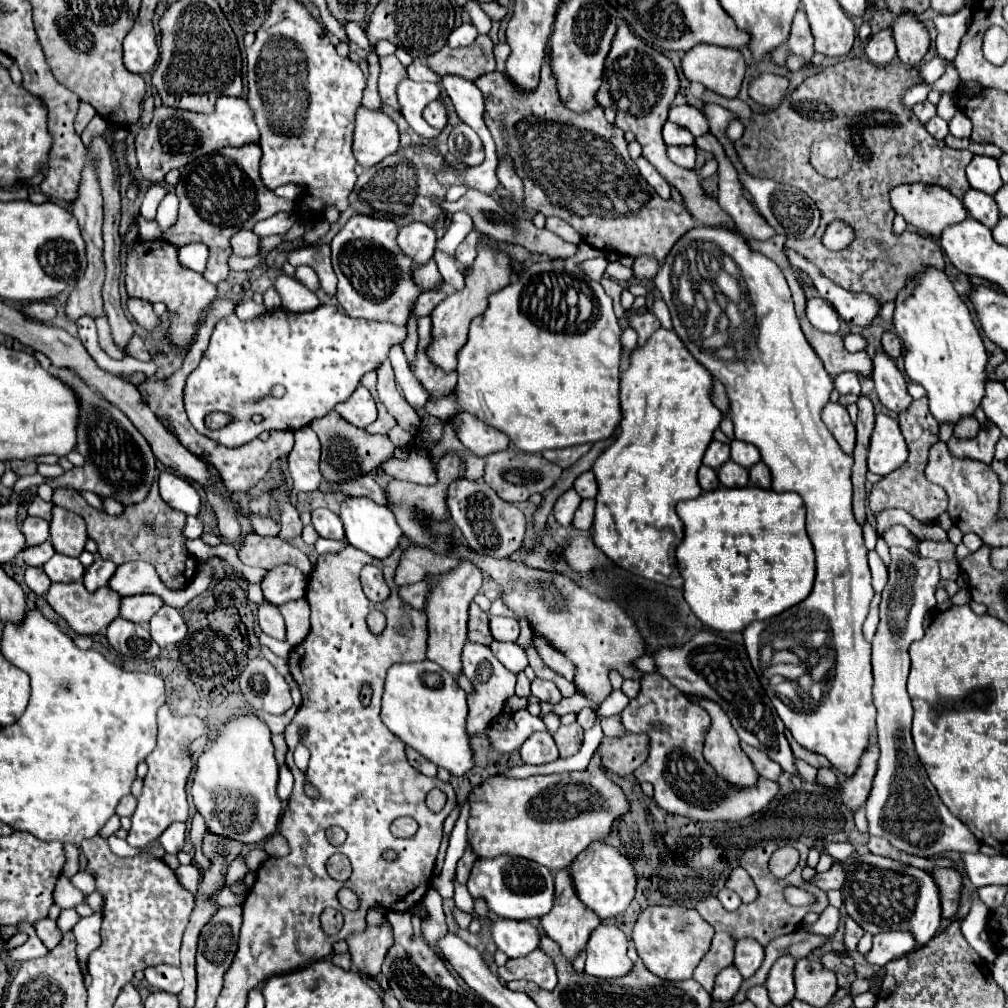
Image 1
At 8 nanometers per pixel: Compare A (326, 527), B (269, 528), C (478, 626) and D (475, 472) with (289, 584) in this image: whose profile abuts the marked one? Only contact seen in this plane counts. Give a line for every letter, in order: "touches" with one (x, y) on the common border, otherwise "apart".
A: apart
B: apart
C: apart
D: apart

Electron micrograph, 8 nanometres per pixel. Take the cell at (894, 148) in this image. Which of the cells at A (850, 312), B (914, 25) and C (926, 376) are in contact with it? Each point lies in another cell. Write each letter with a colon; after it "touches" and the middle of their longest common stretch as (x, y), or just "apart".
A: touches (837, 283)
B: touches (907, 64)
C: touches (913, 274)

